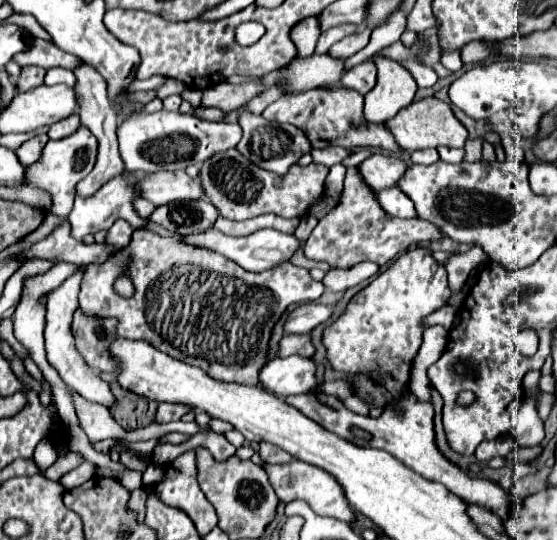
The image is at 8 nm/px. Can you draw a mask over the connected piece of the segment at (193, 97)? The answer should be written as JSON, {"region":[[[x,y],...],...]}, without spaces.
{"region":[[[186,87],[186,89],[180,93],[180,97],[182,97],[184,101],[188,101],[188,103],[196,109],[196,107],[200,107],[200,101],[202,101],[202,91],[200,91],[200,89],[190,89],[190,87]]]}

